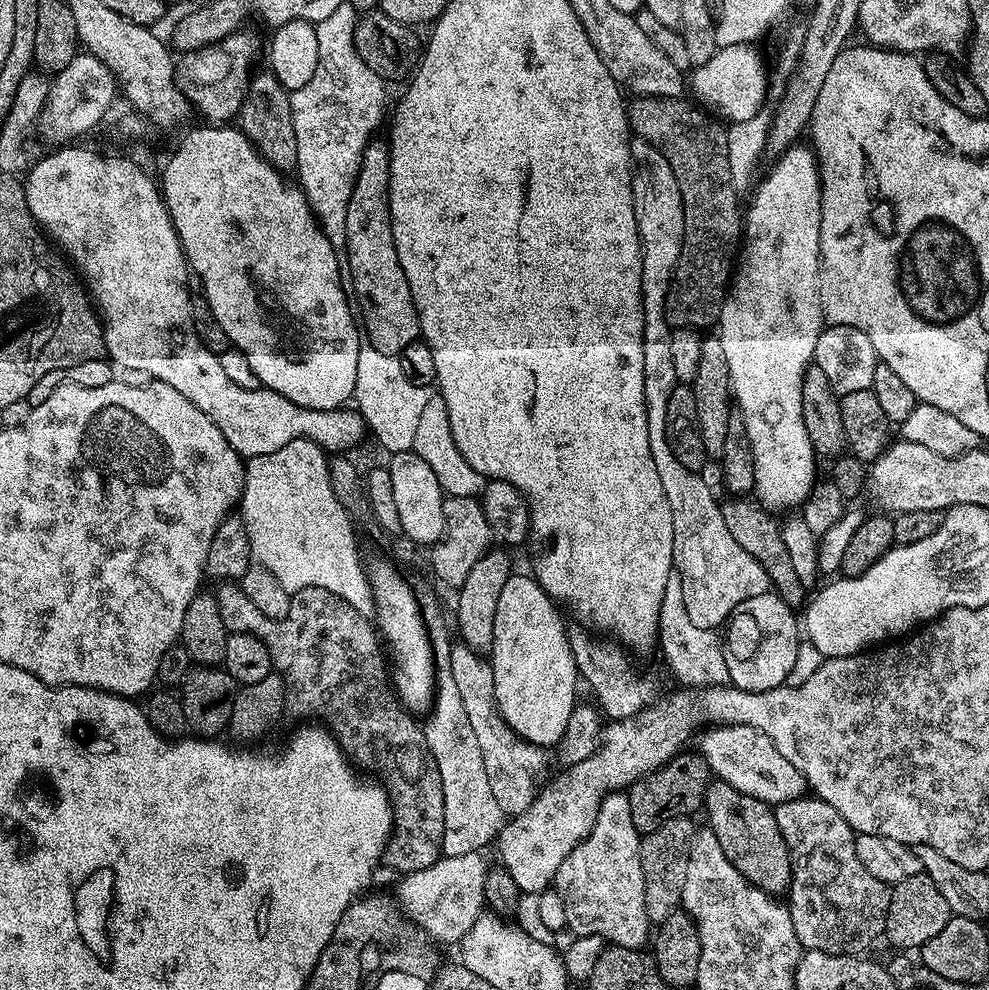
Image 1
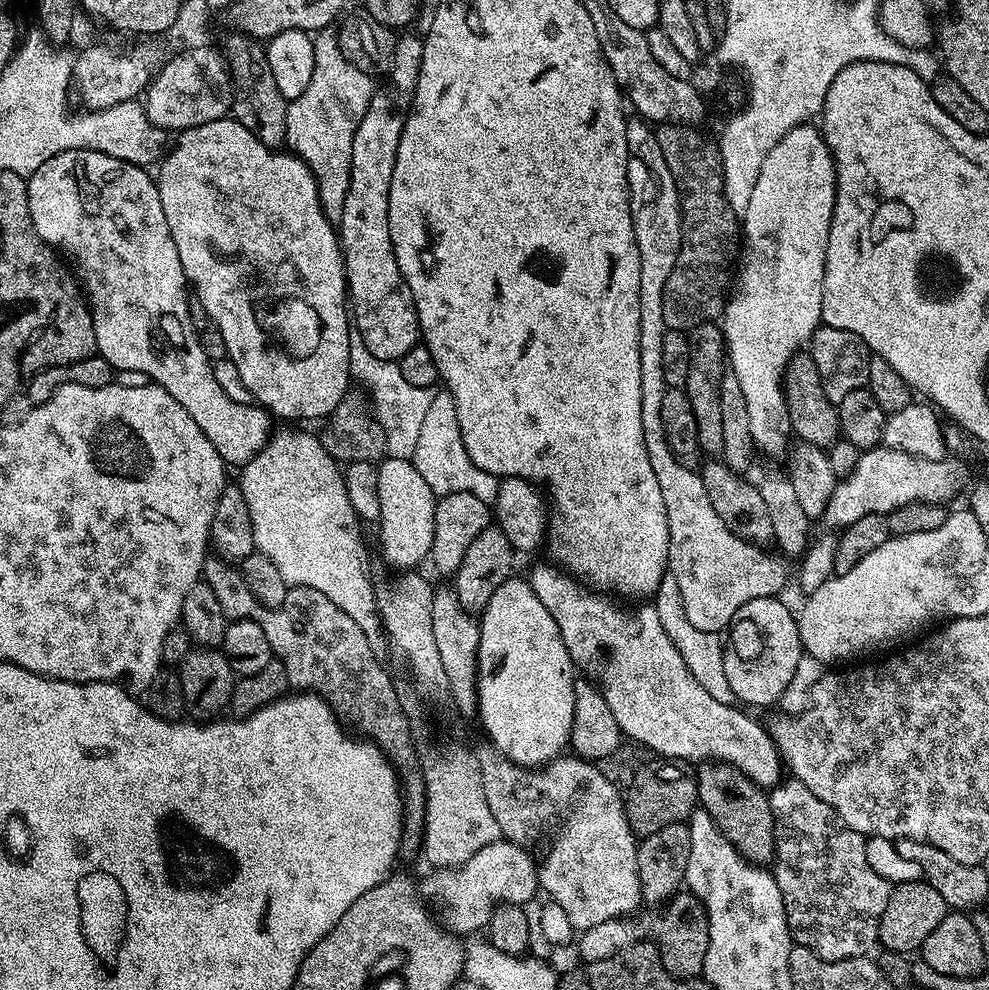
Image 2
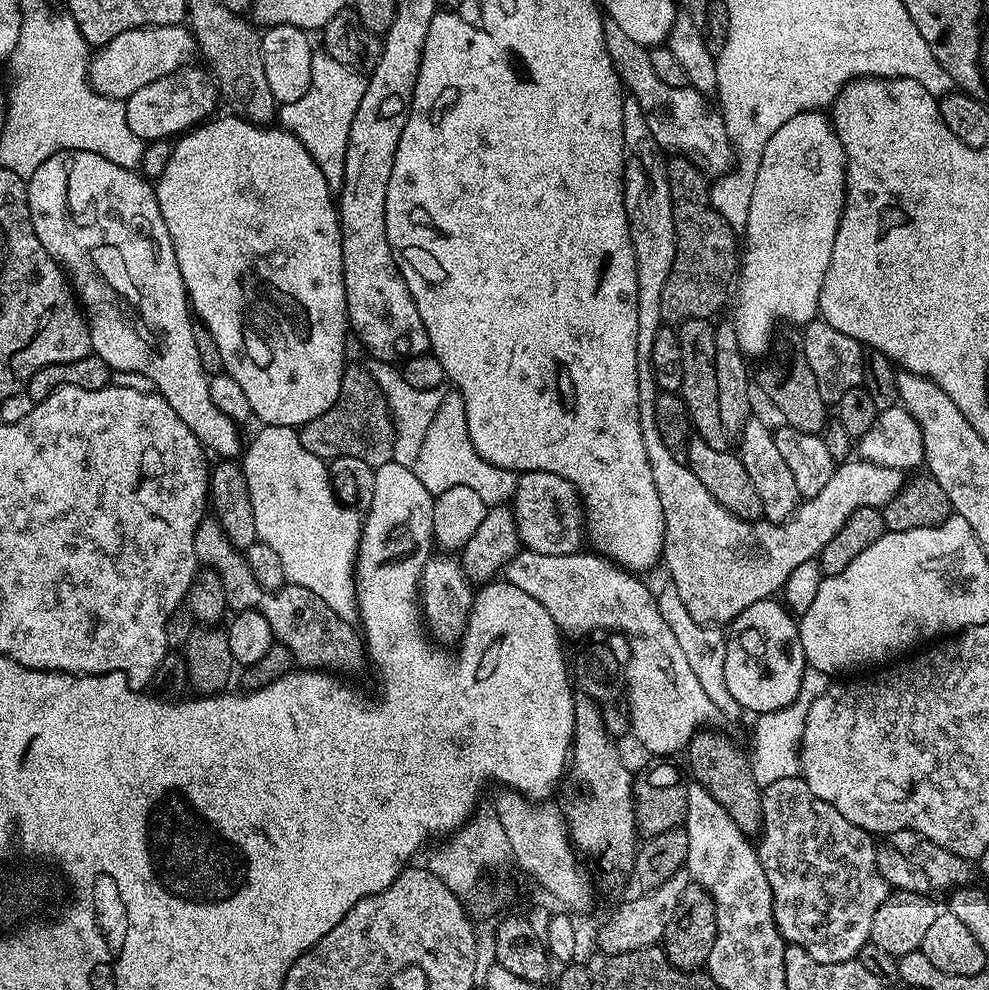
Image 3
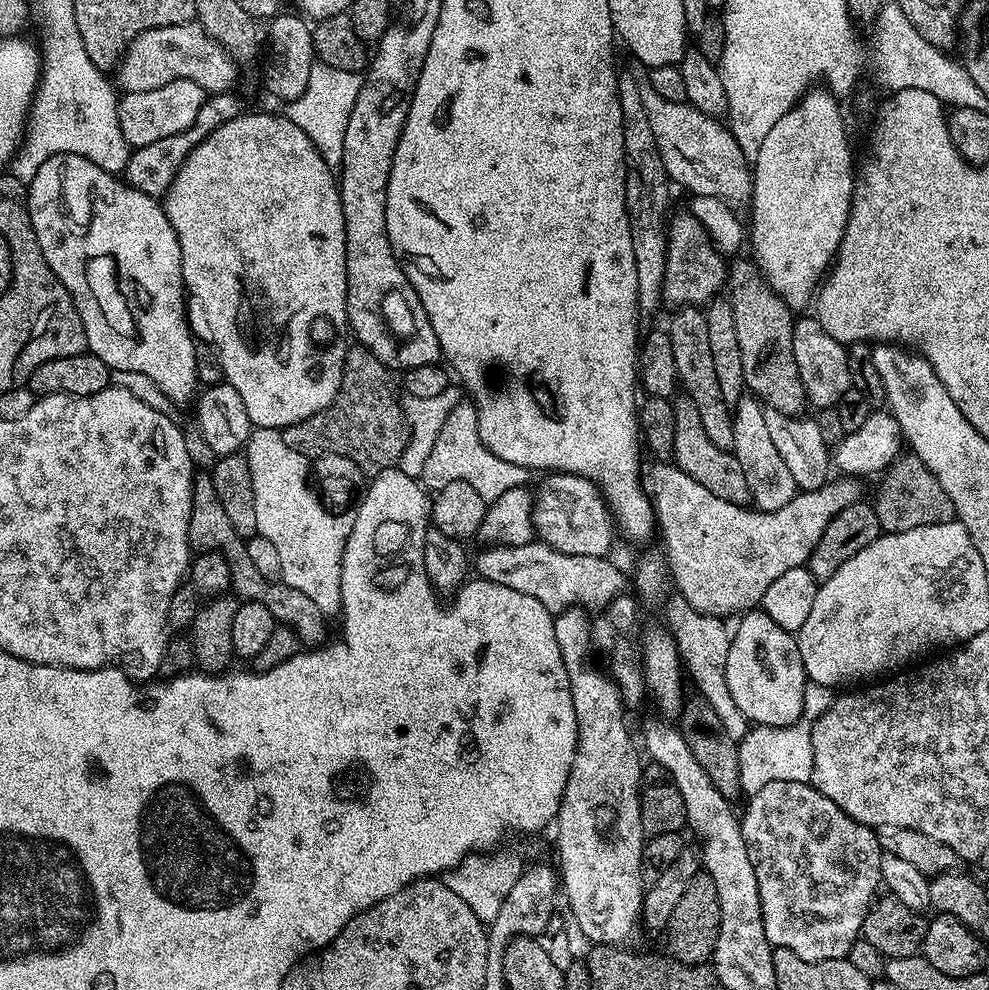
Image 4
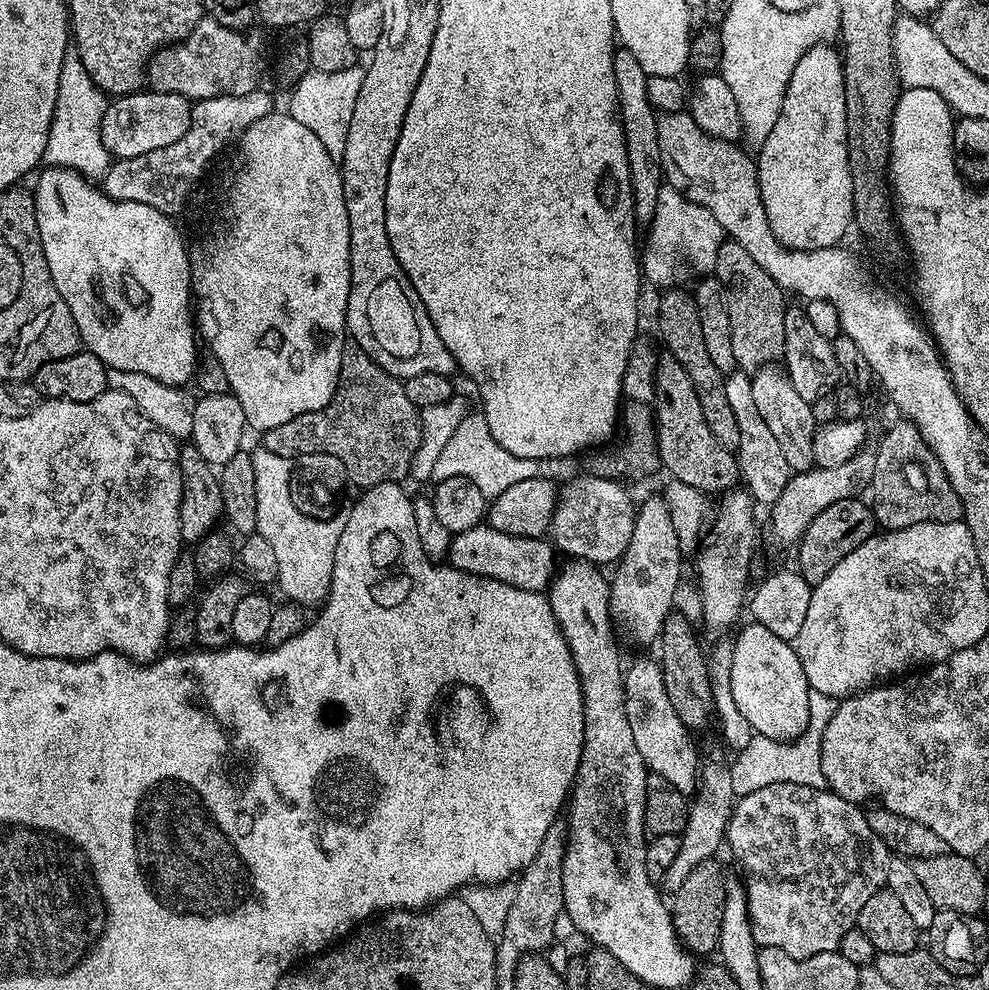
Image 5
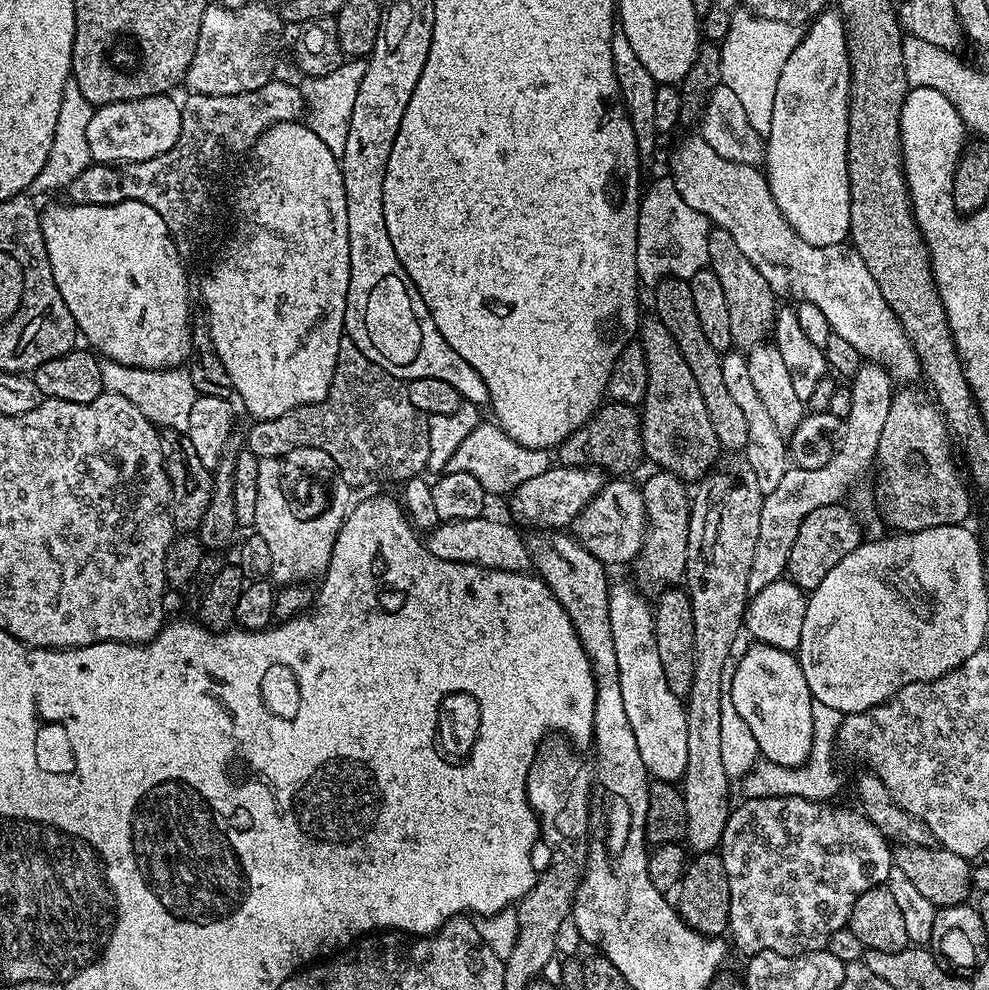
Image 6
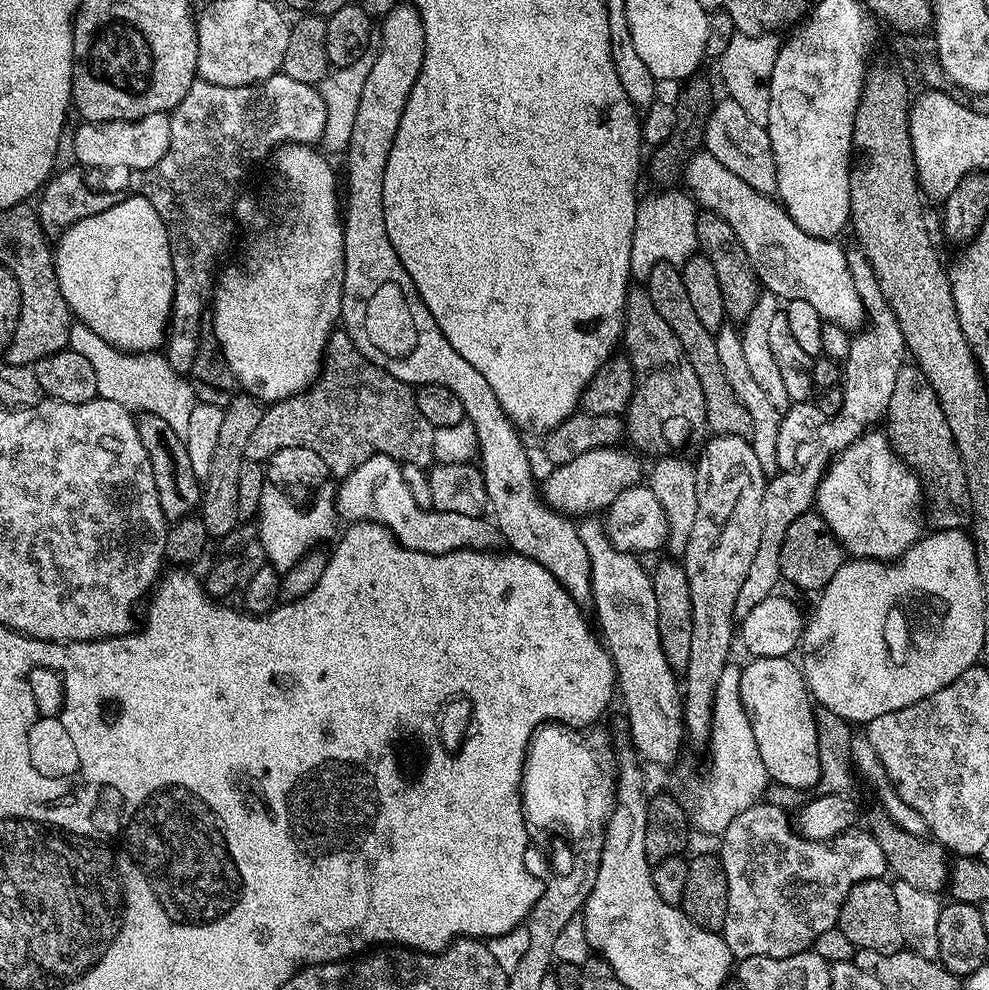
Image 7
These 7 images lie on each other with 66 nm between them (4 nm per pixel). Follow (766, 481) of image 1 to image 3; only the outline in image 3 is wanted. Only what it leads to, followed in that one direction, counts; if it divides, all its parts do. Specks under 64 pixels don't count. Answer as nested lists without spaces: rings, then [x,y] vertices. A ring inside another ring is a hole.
[[[820,110],[794,114],[794,118],[790,118],[790,122],[766,142],[766,150],[762,150],[762,162],[758,166],[758,178],[754,181],[750,199],[749,218],[742,231],[742,259],[738,264],[740,289],[734,292],[736,309],[730,322],[736,327],[738,346],[745,357],[760,356],[768,347],[769,351],[774,344],[772,331],[783,320],[803,326],[817,319],[822,282],[830,266],[830,254],[834,254],[834,234],[843,213],[844,151],[832,128],[832,121]]]

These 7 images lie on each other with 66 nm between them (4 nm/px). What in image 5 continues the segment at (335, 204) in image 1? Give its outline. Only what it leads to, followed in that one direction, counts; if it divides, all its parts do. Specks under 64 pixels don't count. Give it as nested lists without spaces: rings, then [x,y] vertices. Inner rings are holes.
[[[353,66],[346,70],[334,70],[333,72],[323,72],[317,68],[307,71],[294,87],[291,89],[292,97],[288,100],[286,112],[292,115],[295,121],[302,122],[326,146],[326,151],[330,157],[337,162],[343,160],[346,150],[346,134],[350,134],[350,118],[354,114],[354,102],[358,102],[358,90],[362,90],[362,78],[364,68]]]

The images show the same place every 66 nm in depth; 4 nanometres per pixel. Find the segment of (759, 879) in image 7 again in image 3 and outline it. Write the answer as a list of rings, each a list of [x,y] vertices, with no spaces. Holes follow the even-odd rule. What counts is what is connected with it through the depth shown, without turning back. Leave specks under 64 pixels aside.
[[[799,775],[779,779],[762,788],[762,831],[755,850],[760,856],[766,882],[770,884],[774,922],[788,944],[797,944],[814,962],[846,962],[859,957],[862,946],[870,942],[874,913],[890,894],[888,883],[878,874],[877,841],[873,833],[846,822],[830,802],[822,802]]]

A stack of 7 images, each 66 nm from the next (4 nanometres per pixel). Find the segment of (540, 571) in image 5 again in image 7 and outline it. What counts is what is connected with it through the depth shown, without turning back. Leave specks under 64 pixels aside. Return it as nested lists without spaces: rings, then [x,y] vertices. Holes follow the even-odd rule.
[[[389,456],[366,458],[366,462],[359,464],[349,476],[343,477],[339,484],[340,489],[334,492],[337,517],[344,522],[381,524],[403,548],[441,556],[467,548],[487,552],[501,547],[500,531],[491,519],[438,512],[433,507],[418,506],[418,502],[414,502],[414,497],[410,495],[410,486],[406,486],[402,478],[400,461]]]

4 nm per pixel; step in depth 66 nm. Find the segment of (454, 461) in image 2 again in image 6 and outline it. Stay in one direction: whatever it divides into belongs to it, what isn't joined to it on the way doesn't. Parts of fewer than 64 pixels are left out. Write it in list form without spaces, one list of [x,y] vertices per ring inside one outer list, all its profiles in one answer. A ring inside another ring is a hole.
[[[482,420],[464,438],[452,458],[448,460],[445,471],[452,473],[474,474],[487,495],[508,493],[527,479],[544,474],[552,466],[549,451],[543,448],[526,448],[514,442],[500,429],[497,423]]]

